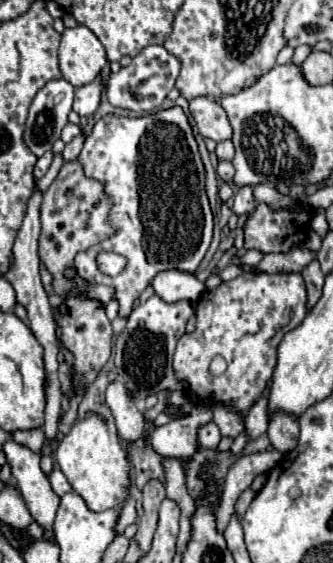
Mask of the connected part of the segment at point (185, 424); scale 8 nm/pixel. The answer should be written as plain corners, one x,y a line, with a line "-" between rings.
194,407
188,415
156,427
152,447
164,457
190,457
198,451
198,427
212,421
210,407

